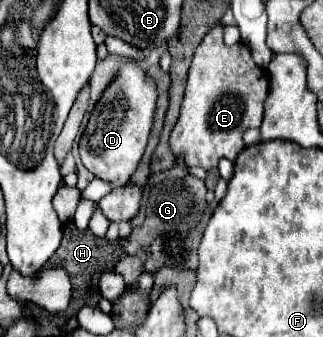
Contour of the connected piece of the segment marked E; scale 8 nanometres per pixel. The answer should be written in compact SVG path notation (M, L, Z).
M218 23L198 45L188 71L180 117L170 135L174 155L184 155L188 167L200 165L206 171L216 167L220 157L230 161L238 157L238 153L246 147L242 135L246 129L262 123L264 101L268 97L268 73L254 63L246 45L236 43L228 47L222 37L224 25Z

